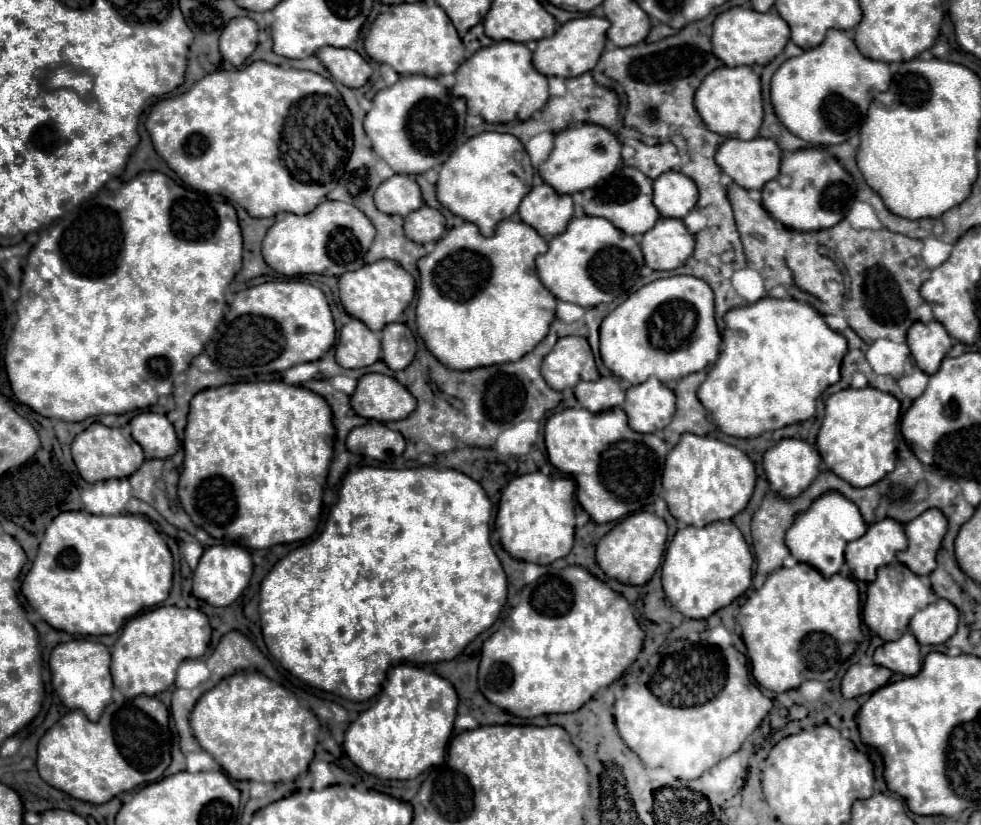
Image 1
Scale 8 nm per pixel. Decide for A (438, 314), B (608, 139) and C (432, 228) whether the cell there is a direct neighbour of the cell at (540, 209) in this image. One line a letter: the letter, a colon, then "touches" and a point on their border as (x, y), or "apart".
A: touches (531, 227)
B: touches (557, 191)
C: apart

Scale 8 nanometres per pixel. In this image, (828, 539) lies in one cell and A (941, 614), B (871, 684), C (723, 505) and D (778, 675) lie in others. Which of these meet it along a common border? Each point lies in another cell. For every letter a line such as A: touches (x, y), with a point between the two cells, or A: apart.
A: apart
B: apart
C: apart
D: touches (812, 567)

